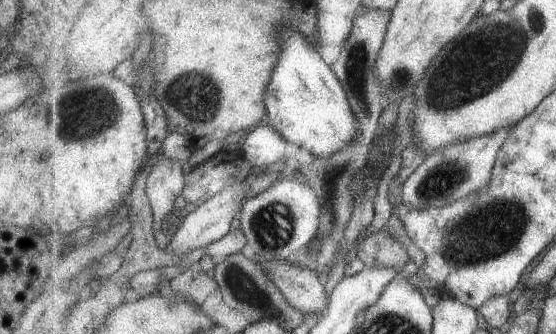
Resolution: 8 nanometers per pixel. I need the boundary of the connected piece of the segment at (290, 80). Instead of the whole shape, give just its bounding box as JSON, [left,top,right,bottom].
[265,29,361,157]

